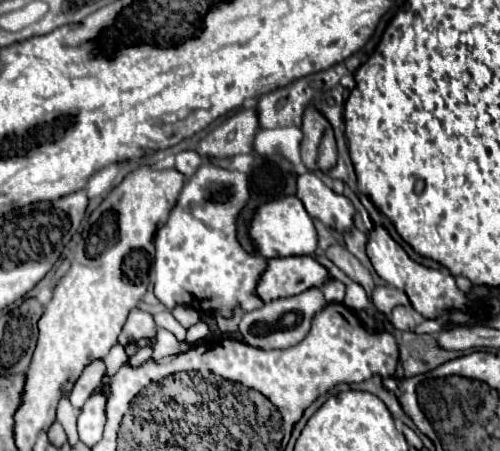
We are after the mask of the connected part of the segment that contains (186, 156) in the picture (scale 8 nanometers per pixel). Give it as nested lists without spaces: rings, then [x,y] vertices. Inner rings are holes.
[[[182,150],[176,154],[176,170],[180,170],[186,178],[190,178],[202,164],[202,160],[204,156],[200,156],[196,150]]]

